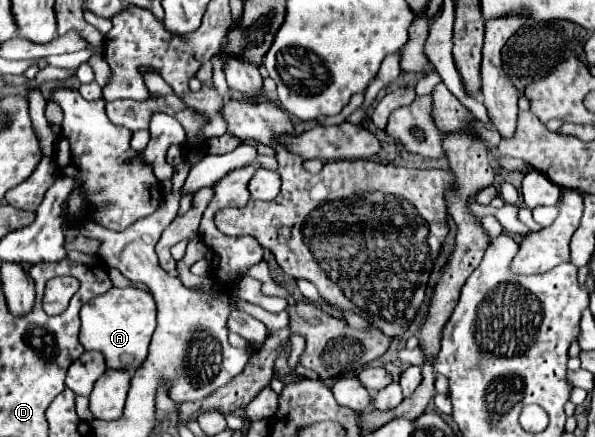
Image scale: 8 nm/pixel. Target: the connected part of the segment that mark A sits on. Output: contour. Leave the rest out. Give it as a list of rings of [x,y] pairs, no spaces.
[[[133,285],[125,289],[113,287],[81,307],[79,341],[85,349],[101,351],[111,369],[137,369],[147,357],[149,341],[155,331],[155,315],[155,299],[145,289]]]

